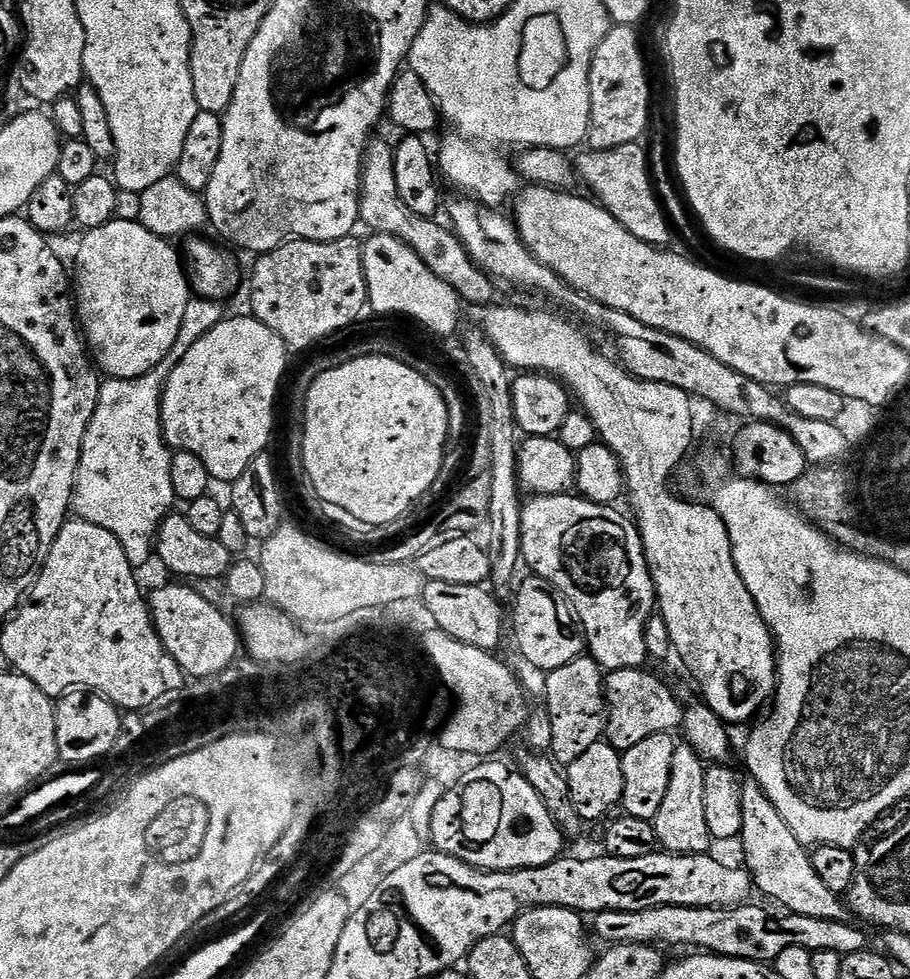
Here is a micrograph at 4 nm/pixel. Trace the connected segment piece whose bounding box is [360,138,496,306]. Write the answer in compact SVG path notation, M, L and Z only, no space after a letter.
M377 138L369 139L368 146L364 150L364 163L360 170L360 224L363 227L368 227L367 230L372 234L383 234L385 236L397 236L407 248L412 250L418 256L420 261L429 268L442 282L446 282L460 296L461 301L477 306L488 306L493 303L492 300L496 296L496 288L493 277L484 269L479 268L467 250L464 248L464 243L456 237L456 233L444 228L440 224L435 224L435 219L427 216L419 216L410 211L406 206L406 202L402 202L402 198L396 193L396 183L394 182L394 148L390 143L387 144L384 140L376 140Z

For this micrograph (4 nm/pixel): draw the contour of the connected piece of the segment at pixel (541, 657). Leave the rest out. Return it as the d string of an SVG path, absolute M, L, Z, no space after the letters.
M531 579L516 592L516 601L512 604L512 632L516 635L516 644L525 662L547 674L558 670L558 666L566 666L566 662L577 660L585 651L586 644L575 627L564 628L560 608L556 605L557 597L549 591L544 581Z

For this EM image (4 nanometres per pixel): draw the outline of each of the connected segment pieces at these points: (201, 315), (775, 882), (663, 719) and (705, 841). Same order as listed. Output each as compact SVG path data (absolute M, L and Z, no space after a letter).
M199 298L189 299L188 305L186 306L186 314L182 314L182 326L178 330L178 339L174 341L174 346L170 350L170 354L166 354L166 358L162 358L162 362L159 364L158 367L156 367L154 370L150 370L146 374L142 374L138 378L130 378L129 380L114 380L108 378L105 379L100 385L100 393L98 394L98 402L96 403L96 409L94 410L94 414L90 418L90 426L86 430L86 438L82 442L82 454L80 455L80 465L78 466L78 470L76 471L76 485L74 486L74 490L72 491L71 511L75 513L75 515L79 517L79 519L85 520L86 522L92 522L94 526L102 526L102 530L110 530L110 534L114 534L114 538L118 538L118 542L122 546L122 550L126 550L126 558L132 563L133 569L136 570L140 570L140 567L142 567L148 559L153 559L154 541L156 538L156 533L160 530L160 521L166 519L167 516L169 516L169 514L173 511L172 504L175 505L177 503L176 495L174 494L174 485L170 483L170 462L172 461L172 452L170 451L168 444L164 440L164 425L160 422L160 402L164 398L164 388L168 384L168 379L170 378L172 370L178 366L178 362L182 362L182 358L186 358L186 354L190 350L190 346L194 346L194 342L198 342L198 338L204 337L205 334L210 334L210 330L214 330L214 326L218 326L218 322L222 319L225 319L226 311L224 312L224 308L222 305L224 304L214 300L205 300Z
M748 783L743 785L744 814L738 844L744 847L743 863L752 875L755 891L769 896L773 905L780 904L776 906L786 912L802 914L806 918L847 921L850 916L847 903L838 893L830 890L822 878L818 878L809 849L800 843L794 830L786 826L782 814L778 814L774 802L768 800L759 784Z
M637 668L608 672L605 675L604 703L606 705L606 740L621 754L634 746L638 746L638 742L646 742L646 738L663 732L671 733L672 728L679 729L685 714L685 709L680 708L675 694L658 677L651 676L648 670L639 670Z
M687 742L677 743L674 750L674 762L670 770L670 786L666 786L666 798L662 798L662 806L658 806L654 825L659 847L667 853L707 853L710 849L708 847L713 847L710 822L706 822L706 764Z

